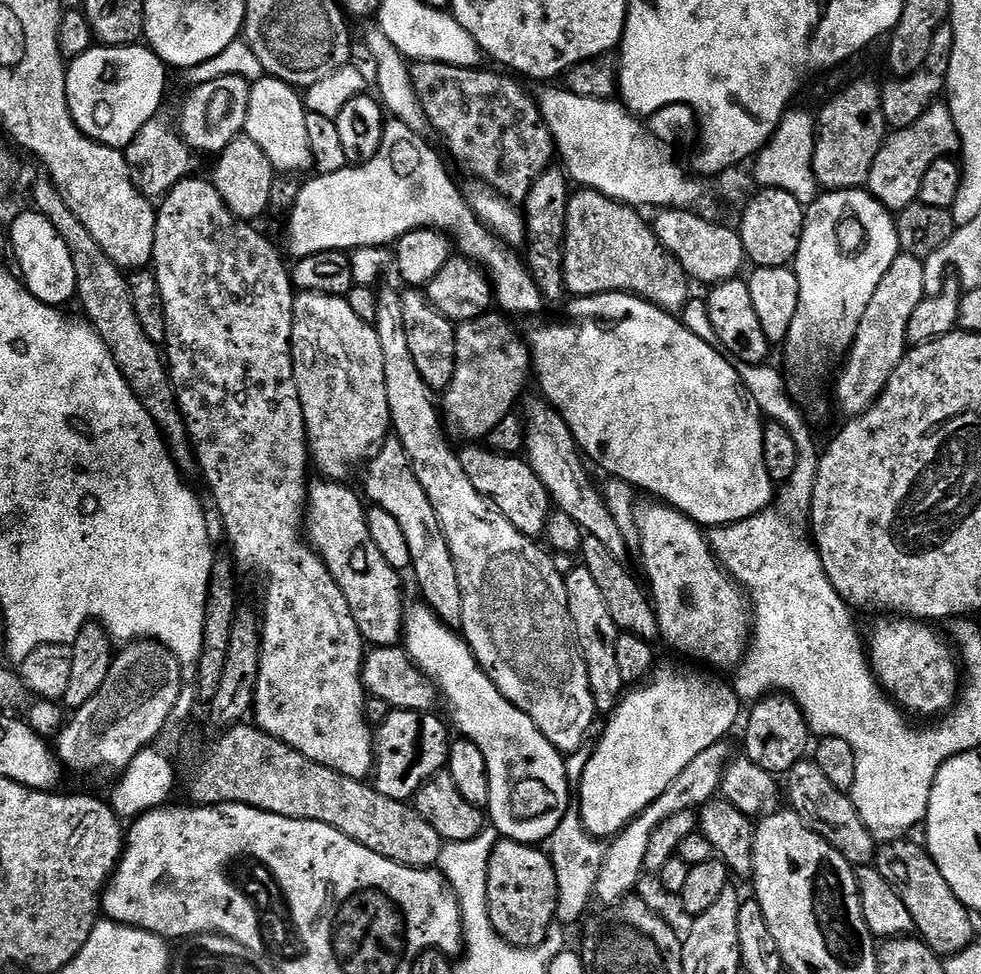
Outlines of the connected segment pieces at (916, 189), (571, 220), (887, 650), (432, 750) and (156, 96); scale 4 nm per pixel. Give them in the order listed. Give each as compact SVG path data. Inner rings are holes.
M934 103L930 110L926 110L926 114L922 114L922 118L918 118L918 122L914 122L914 126L895 129L885 139L884 145L878 150L878 158L874 158L874 166L870 166L867 191L882 207L898 214L906 206L919 201L926 170L930 170L936 160L943 160L959 152L960 135L951 110L947 103Z
M579 189L569 195L564 287L576 298L604 292L629 292L664 311L679 313L688 300L689 278L681 264L661 245L649 221L639 214L642 215L635 207L611 200L592 189Z
M884 618L870 640L872 673L880 681L880 687L904 709L905 713L924 718L939 718L952 711L962 691L962 668L957 653L947 639L935 632L933 625L911 618Z
M392 710L374 732L374 787L378 794L391 800L411 801L418 790L430 778L445 771L448 762L450 728L436 717L435 711L415 712L414 710Z
M94 46L86 54L67 65L68 105L76 125L91 140L111 148L127 149L128 143L146 126L157 119L169 69L147 46L105 48Z

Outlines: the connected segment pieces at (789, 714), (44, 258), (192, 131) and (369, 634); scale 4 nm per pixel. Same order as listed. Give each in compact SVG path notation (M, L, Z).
M769 694L751 705L748 725L744 728L743 755L750 762L762 766L773 774L787 774L800 760L806 757L806 742L810 737L808 723L802 710L791 696Z
M29 210L12 220L10 227L10 252L16 255L16 264L20 267L19 279L34 298L43 304L65 306L77 299L76 275L74 274L74 258L70 254L70 246L54 230L54 226L38 211Z
M241 76L214 78L214 82L195 85L180 108L178 135L193 153L219 154L246 126L246 110L250 104L252 84Z
M316 478L308 484L308 503L306 505L306 540L313 552L323 560L326 570L338 582L350 610L354 614L354 622L358 622L358 630L364 635L369 645L387 648L401 643L404 630L404 592L400 589L401 573L382 558L378 546L374 546L374 538L370 538L366 504L359 495L355 496L345 483L327 478Z

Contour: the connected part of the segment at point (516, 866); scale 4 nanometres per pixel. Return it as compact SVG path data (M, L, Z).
M497 839L490 854L486 878L488 913L494 930L515 948L535 950L545 943L548 931L557 923L558 881L547 851L517 840Z

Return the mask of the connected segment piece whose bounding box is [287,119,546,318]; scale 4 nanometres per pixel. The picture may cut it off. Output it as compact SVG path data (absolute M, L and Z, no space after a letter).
M389 119L384 126L384 133L382 134L382 142L378 146L378 154L374 154L374 158L370 158L370 162L365 164L357 164L355 166L349 166L338 170L334 174L326 174L321 176L319 174L313 175L313 180L309 182L305 188L301 187L296 194L296 200L291 206L290 215L287 217L288 220L288 248L293 252L296 258L301 258L310 255L318 255L320 252L341 252L347 253L349 250L354 248L382 248L385 246L395 245L396 241L401 240L406 234L410 234L414 230L419 228L435 228L436 231L447 234L455 248L455 251L459 255L465 256L467 260L472 260L475 264L480 265L484 269L487 277L492 282L492 295L495 303L500 304L499 311L507 314L509 317L517 318L516 316L532 316L540 307L545 307L546 301L541 296L538 286L534 282L534 278L528 273L528 265L523 259L520 260L515 256L513 249L509 245L505 244L504 241L499 240L494 233L485 224L480 222L480 219L472 213L472 208L469 207L465 195L461 194L456 190L455 184L452 182L451 176L447 170L444 169L444 164L440 161L440 156L431 148L430 145L424 141L425 137L421 133L410 130L404 122L398 122L397 120Z

